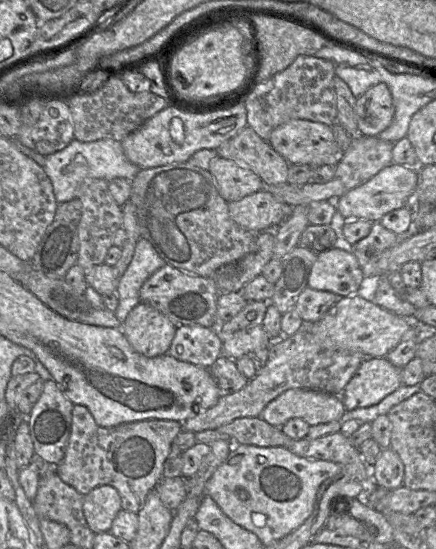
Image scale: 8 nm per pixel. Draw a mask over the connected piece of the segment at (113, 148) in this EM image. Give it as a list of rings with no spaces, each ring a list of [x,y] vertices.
[[[75,138],[64,149],[47,155],[42,168],[51,180],[58,204],[77,198],[77,190],[85,180],[102,178],[109,182],[114,178],[125,178],[132,181],[141,170],[126,158],[121,141],[101,139],[81,142]]]

